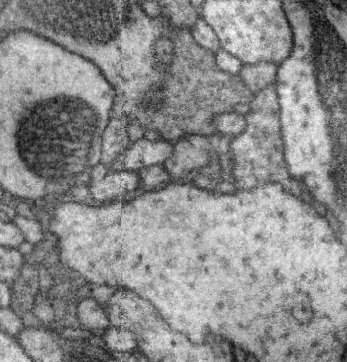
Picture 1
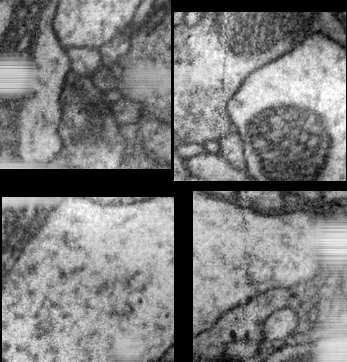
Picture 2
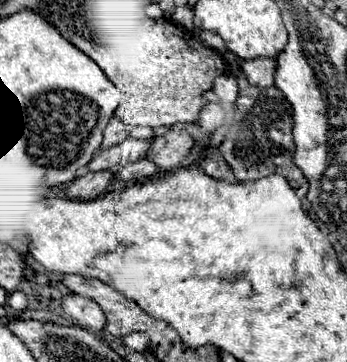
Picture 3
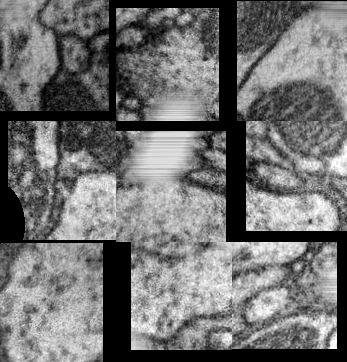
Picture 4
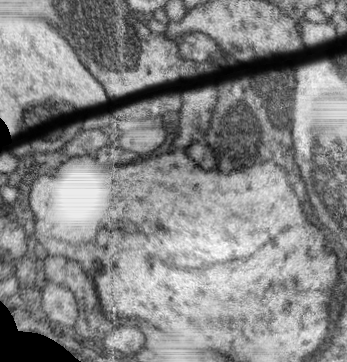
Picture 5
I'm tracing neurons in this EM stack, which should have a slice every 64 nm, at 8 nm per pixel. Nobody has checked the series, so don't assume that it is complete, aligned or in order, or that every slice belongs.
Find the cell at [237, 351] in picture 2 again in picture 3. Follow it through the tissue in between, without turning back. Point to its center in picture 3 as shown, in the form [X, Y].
[140, 342]

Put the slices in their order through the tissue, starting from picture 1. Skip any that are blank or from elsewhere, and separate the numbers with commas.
1, 2, 3, 4, 5

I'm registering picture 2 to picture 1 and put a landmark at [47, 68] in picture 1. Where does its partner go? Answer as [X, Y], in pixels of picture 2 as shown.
[297, 79]

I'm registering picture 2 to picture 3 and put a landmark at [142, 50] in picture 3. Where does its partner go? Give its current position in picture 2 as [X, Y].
[200, 57]

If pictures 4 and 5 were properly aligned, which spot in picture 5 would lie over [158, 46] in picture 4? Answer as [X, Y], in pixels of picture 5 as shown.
[182, 60]

